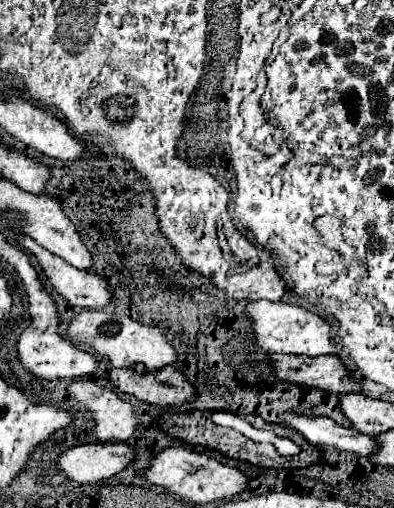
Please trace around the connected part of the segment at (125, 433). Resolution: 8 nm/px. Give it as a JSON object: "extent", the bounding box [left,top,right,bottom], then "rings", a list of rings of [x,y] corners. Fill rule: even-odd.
{"extent":[69,380,139,442],"rings":[[[77,380],[69,384],[69,396],[83,402],[95,416],[93,436],[101,442],[125,442],[133,438],[139,426],[135,408],[121,400],[111,388],[103,386],[101,380]]]}

